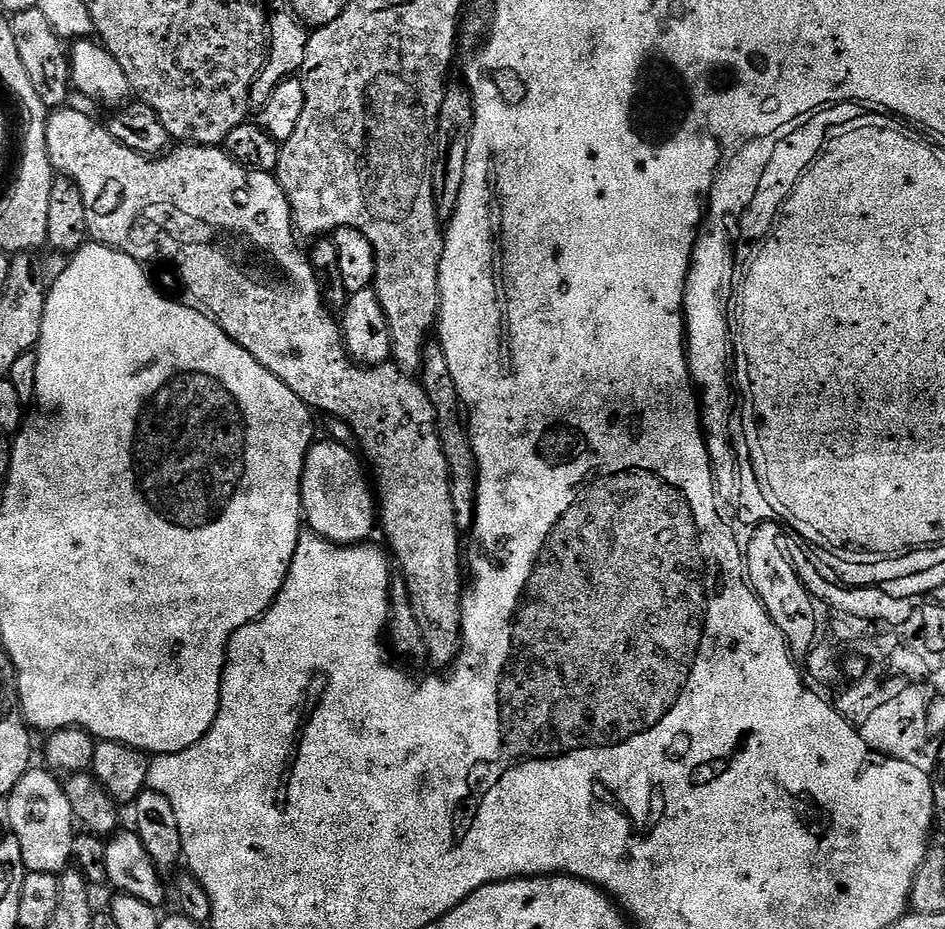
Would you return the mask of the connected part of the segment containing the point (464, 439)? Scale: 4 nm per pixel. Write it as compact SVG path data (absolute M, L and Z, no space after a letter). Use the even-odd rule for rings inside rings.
M439 342L429 343L425 348L423 372L422 383L430 398L430 406L434 406L438 438L442 442L442 454L446 454L446 466L450 474L450 502L454 502L454 518L461 533L468 534L473 531L476 518L476 487L478 486L476 455L472 445L472 435L468 432L468 417L464 402L450 374L450 362L446 362L446 354Z

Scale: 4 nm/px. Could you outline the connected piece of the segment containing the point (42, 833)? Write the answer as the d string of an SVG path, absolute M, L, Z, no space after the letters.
M29 767L28 773L14 786L6 798L8 824L22 850L22 862L28 872L61 873L73 863L72 847L78 835L76 817L70 810L63 783L49 773L47 767Z

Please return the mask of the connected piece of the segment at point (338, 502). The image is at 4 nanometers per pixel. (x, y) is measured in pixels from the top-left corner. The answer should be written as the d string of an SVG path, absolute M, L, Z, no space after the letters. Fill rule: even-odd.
M327 438L321 440L321 444L320 441L313 443L304 459L304 473L300 479L300 506L303 519L311 531L332 544L363 544L371 537L368 535L371 534L372 527L377 527L378 508L374 503L374 492L370 487L369 477L366 472L364 477L364 472L360 469L361 457L355 451L352 453L353 449L349 445L337 444L335 440Z

